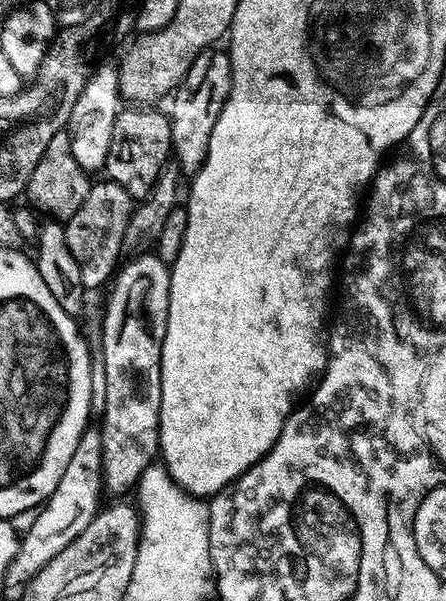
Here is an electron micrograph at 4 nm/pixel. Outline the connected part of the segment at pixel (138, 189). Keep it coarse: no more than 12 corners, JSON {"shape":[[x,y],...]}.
{"shape":[[126,107],[104,173],[132,199],[150,194],[171,156],[170,119]]}

